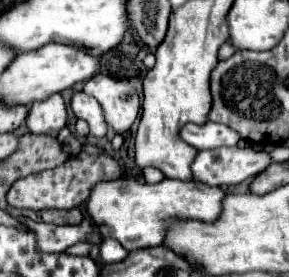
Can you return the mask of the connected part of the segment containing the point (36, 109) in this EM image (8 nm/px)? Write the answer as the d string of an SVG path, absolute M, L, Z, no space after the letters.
M60 93L50 95L44 101L36 101L30 105L26 127L30 133L44 133L58 137L60 129L66 127L68 121L68 107Z

